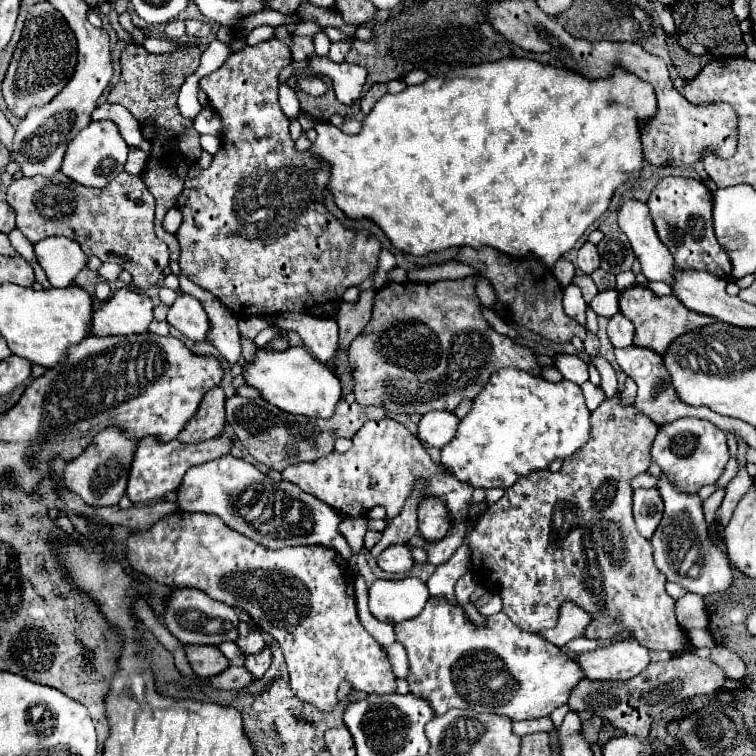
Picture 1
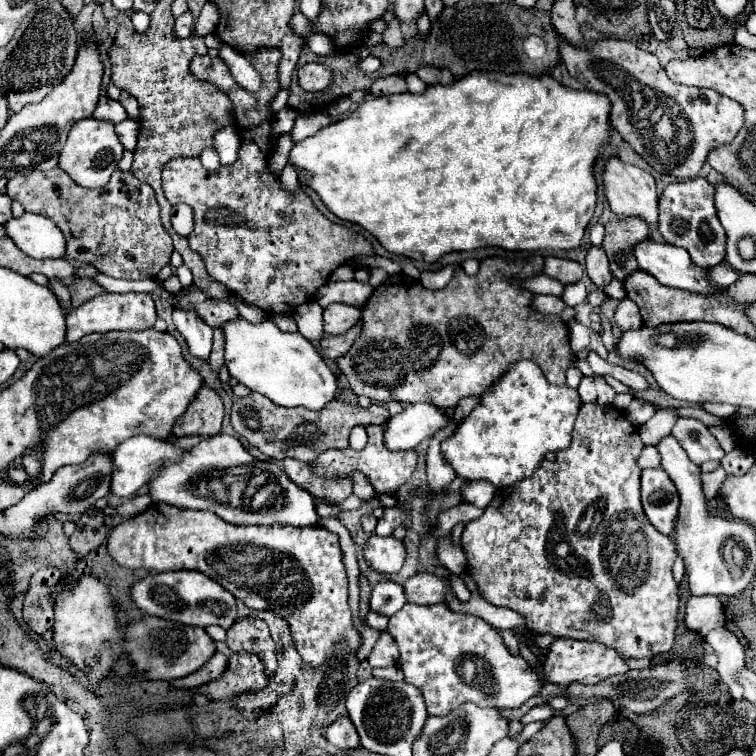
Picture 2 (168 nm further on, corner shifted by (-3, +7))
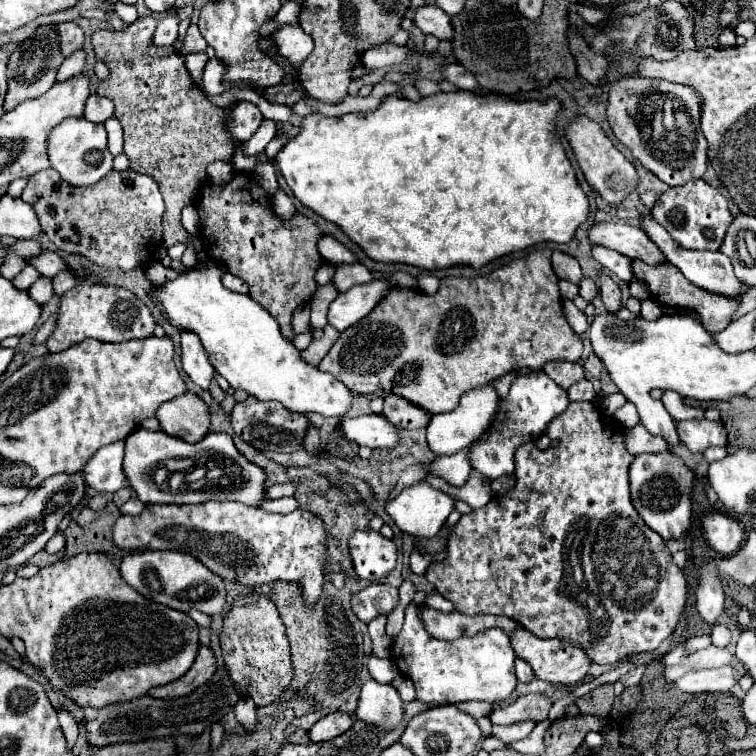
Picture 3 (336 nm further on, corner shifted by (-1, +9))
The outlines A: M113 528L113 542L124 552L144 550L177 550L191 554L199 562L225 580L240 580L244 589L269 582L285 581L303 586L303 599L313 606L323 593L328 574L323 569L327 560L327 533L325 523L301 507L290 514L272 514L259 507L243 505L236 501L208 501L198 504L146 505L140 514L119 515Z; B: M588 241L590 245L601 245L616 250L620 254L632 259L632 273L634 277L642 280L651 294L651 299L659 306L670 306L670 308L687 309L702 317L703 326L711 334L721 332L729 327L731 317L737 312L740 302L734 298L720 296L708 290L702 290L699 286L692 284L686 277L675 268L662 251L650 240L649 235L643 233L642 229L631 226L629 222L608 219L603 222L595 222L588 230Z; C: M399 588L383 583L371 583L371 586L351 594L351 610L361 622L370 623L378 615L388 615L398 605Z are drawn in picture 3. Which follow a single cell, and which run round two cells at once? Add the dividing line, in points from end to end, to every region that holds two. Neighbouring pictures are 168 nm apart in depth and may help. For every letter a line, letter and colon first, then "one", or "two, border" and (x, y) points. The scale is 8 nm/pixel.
A: one
B: two, border (632, 260), (638, 258), (650, 264), (666, 261)
C: one

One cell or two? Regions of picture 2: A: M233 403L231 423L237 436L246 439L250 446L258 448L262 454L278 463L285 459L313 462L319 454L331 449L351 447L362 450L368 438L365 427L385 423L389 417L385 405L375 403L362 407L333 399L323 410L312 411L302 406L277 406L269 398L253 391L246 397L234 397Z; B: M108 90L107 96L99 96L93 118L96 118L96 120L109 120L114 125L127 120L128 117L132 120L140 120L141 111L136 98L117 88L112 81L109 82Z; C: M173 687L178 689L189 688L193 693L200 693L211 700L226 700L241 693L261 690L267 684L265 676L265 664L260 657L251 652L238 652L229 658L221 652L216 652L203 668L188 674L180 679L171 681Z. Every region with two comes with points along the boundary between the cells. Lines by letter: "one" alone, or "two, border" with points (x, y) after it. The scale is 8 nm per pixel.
A: two, border (364, 427), (356, 425), (349, 432), (349, 446)
B: two, border (107, 96), (117, 100), (129, 116)
C: two, border (229, 658), (226, 668), (218, 677), (192, 690)

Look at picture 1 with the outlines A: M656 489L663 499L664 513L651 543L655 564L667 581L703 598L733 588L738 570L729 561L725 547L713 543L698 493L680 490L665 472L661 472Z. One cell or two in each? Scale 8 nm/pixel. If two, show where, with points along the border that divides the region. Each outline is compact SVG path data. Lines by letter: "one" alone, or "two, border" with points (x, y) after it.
A: one

